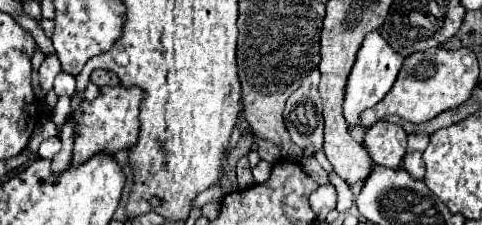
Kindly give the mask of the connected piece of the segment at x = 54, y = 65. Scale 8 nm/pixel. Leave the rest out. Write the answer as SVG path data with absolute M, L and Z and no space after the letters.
M51 52L49 56L45 56L45 62L39 68L39 80L41 80L41 88L43 88L43 96L53 88L53 80L55 76L61 72L61 62L57 58L55 52Z

